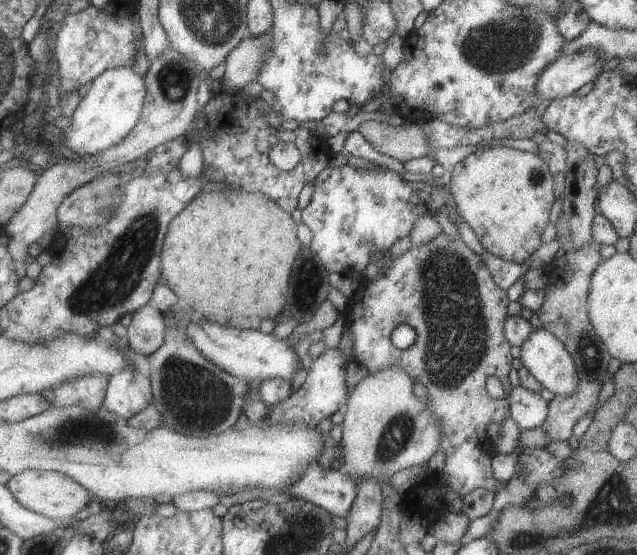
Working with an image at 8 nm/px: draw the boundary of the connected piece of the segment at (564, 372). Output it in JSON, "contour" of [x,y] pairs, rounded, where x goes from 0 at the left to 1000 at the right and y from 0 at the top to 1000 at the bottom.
{"contour":[[[854,589],[837,595],[818,623],[818,652],[871,712],[895,714],[907,699],[907,663],[878,609]]]}

